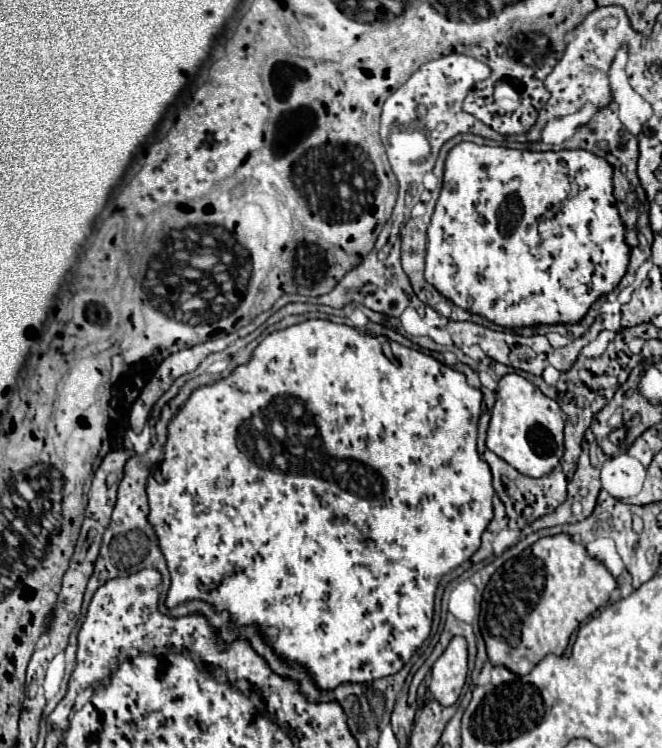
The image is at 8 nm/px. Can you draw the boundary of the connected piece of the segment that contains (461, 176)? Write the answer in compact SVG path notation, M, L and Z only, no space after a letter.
M476 143L456 145L448 153L444 185L436 201L432 223L428 227L428 251L426 251L426 269L424 269L426 281L434 285L436 291L446 299L450 299L454 305L470 313L482 315L500 327L534 327L534 325L556 325L556 323L568 325L568 323L580 321L598 297L610 293L620 283L628 267L630 251L626 251L622 219L618 219L618 211L614 211L610 171L612 167L604 159L598 159L596 155L590 155L588 151L582 151L582 149L558 151L558 153L556 151L532 153L532 151L488 147L488 145L476 145Z

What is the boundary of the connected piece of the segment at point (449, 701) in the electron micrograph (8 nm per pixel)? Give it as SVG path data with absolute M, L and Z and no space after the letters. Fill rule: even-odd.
M454 637L432 667L430 691L442 705L454 705L466 681L466 639Z

